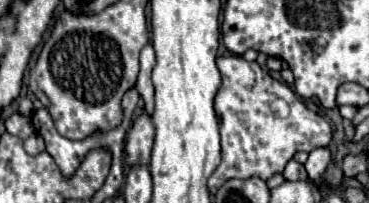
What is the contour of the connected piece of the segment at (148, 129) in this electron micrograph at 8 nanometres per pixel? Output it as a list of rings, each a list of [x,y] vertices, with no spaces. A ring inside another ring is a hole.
[[[141,112],[131,130],[127,132],[127,144],[125,144],[125,160],[133,166],[135,162],[147,164],[151,158],[151,148],[153,148],[153,136],[155,136],[155,126],[153,120],[147,112]]]

